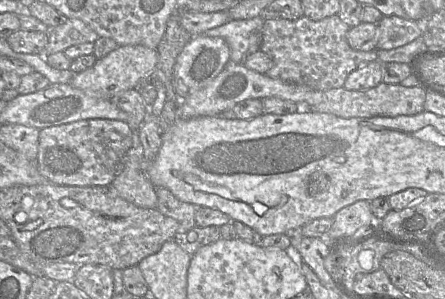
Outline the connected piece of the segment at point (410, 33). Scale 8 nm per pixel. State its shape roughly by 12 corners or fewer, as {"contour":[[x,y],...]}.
{"contour":[[398,16],[377,23],[377,50],[406,45],[423,25]]}

